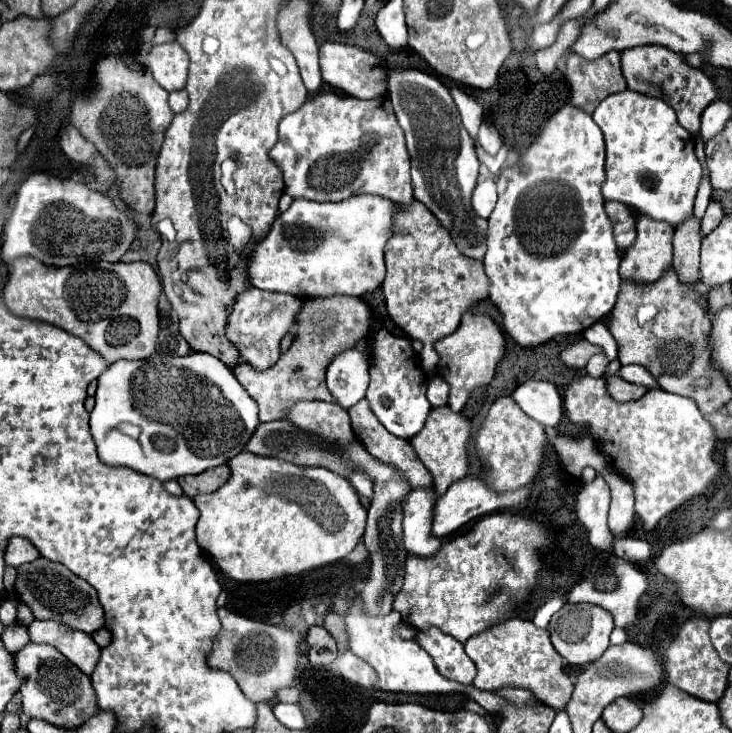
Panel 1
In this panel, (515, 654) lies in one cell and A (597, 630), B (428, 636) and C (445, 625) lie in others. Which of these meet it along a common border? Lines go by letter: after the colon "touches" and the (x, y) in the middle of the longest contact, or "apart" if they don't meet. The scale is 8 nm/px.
A: touches (554, 646)
B: touches (472, 662)
C: touches (487, 628)

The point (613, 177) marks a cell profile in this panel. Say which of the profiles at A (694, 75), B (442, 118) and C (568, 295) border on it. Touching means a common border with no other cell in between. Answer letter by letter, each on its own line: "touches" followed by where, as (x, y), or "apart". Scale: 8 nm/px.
A: touches (666, 104)
B: apart
C: touches (604, 157)

